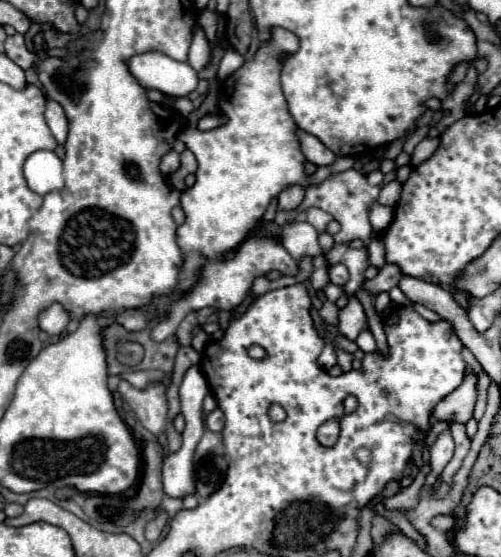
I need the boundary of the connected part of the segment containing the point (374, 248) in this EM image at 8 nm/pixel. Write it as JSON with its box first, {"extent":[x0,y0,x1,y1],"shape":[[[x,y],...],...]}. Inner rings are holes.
{"extent":[368,238,386,268],"shape":[[[374,238],[368,246],[368,252],[370,252],[370,264],[376,266],[376,268],[382,268],[386,264],[386,250],[384,250],[384,244],[380,238]]]}

